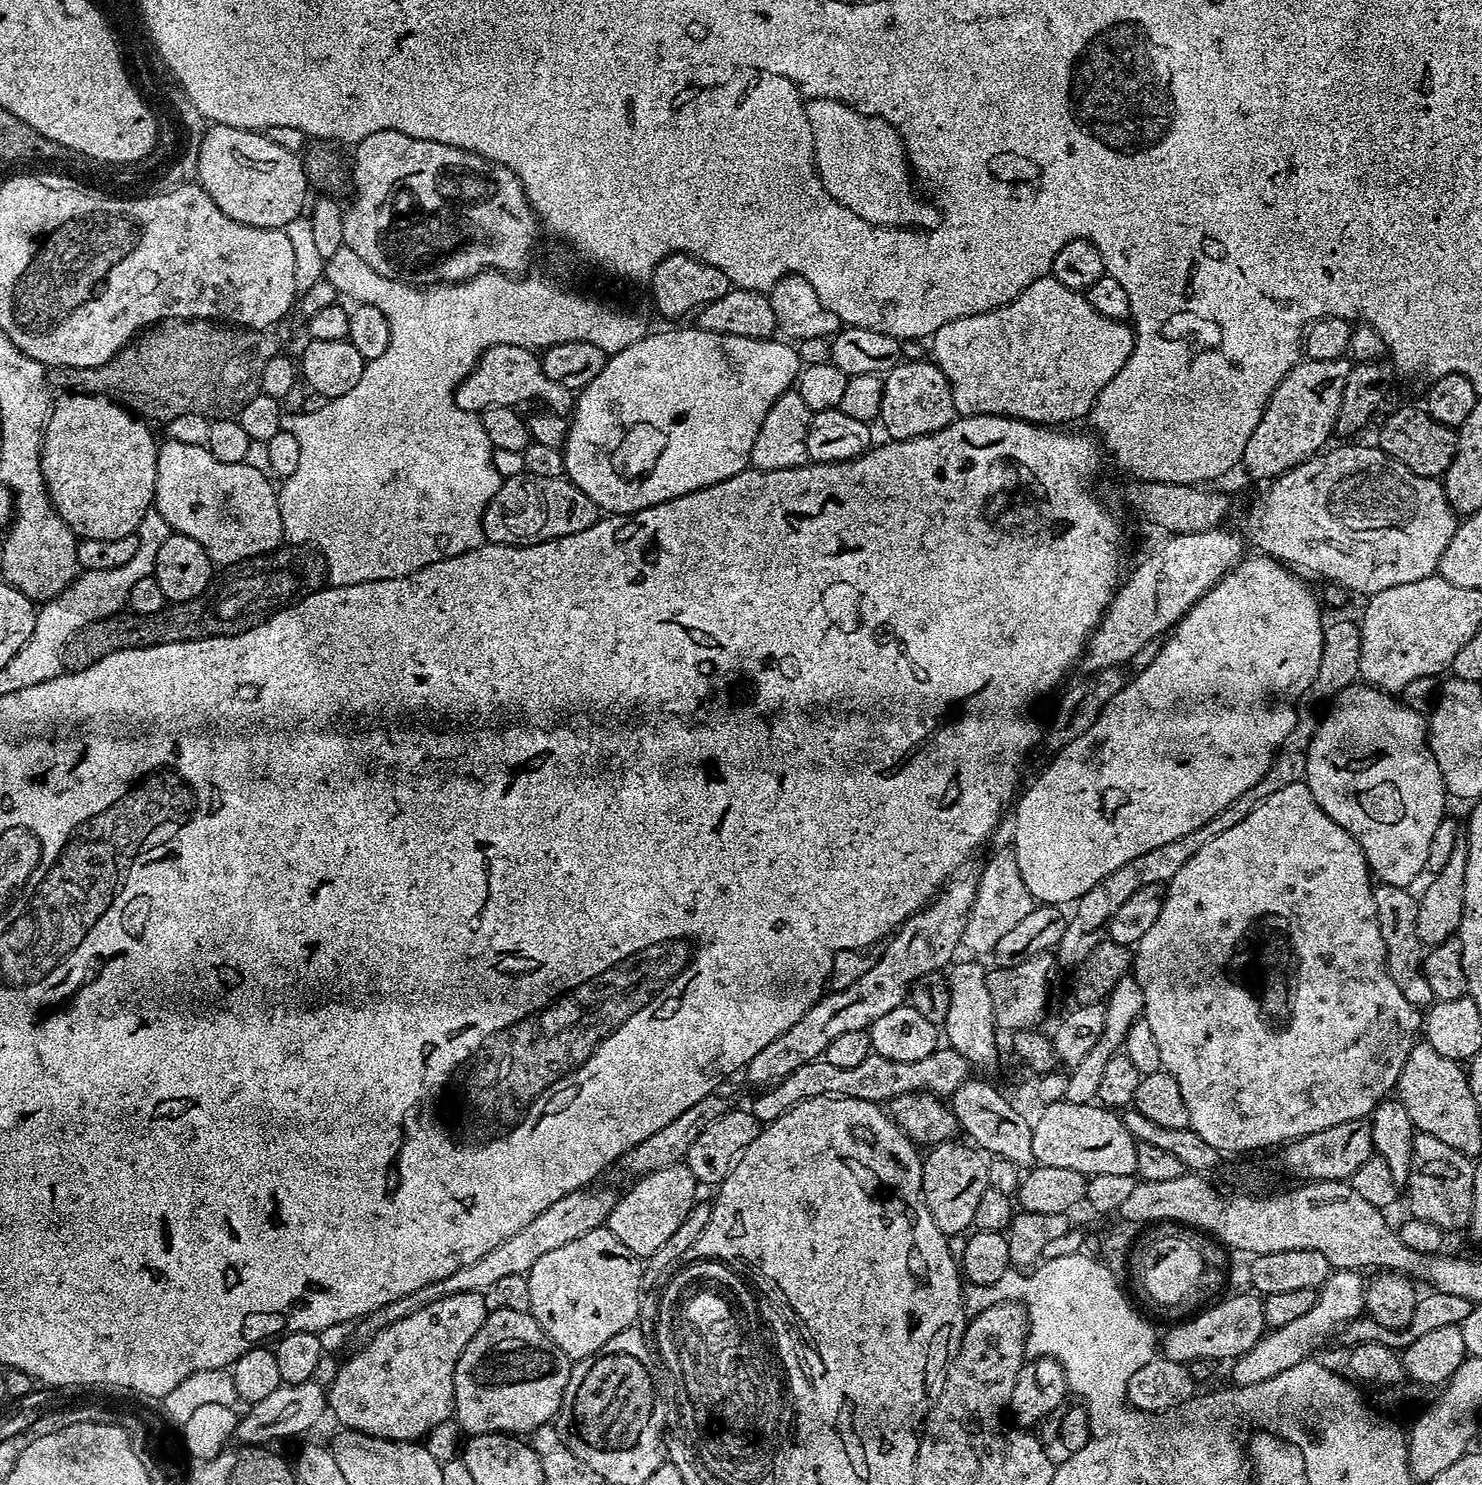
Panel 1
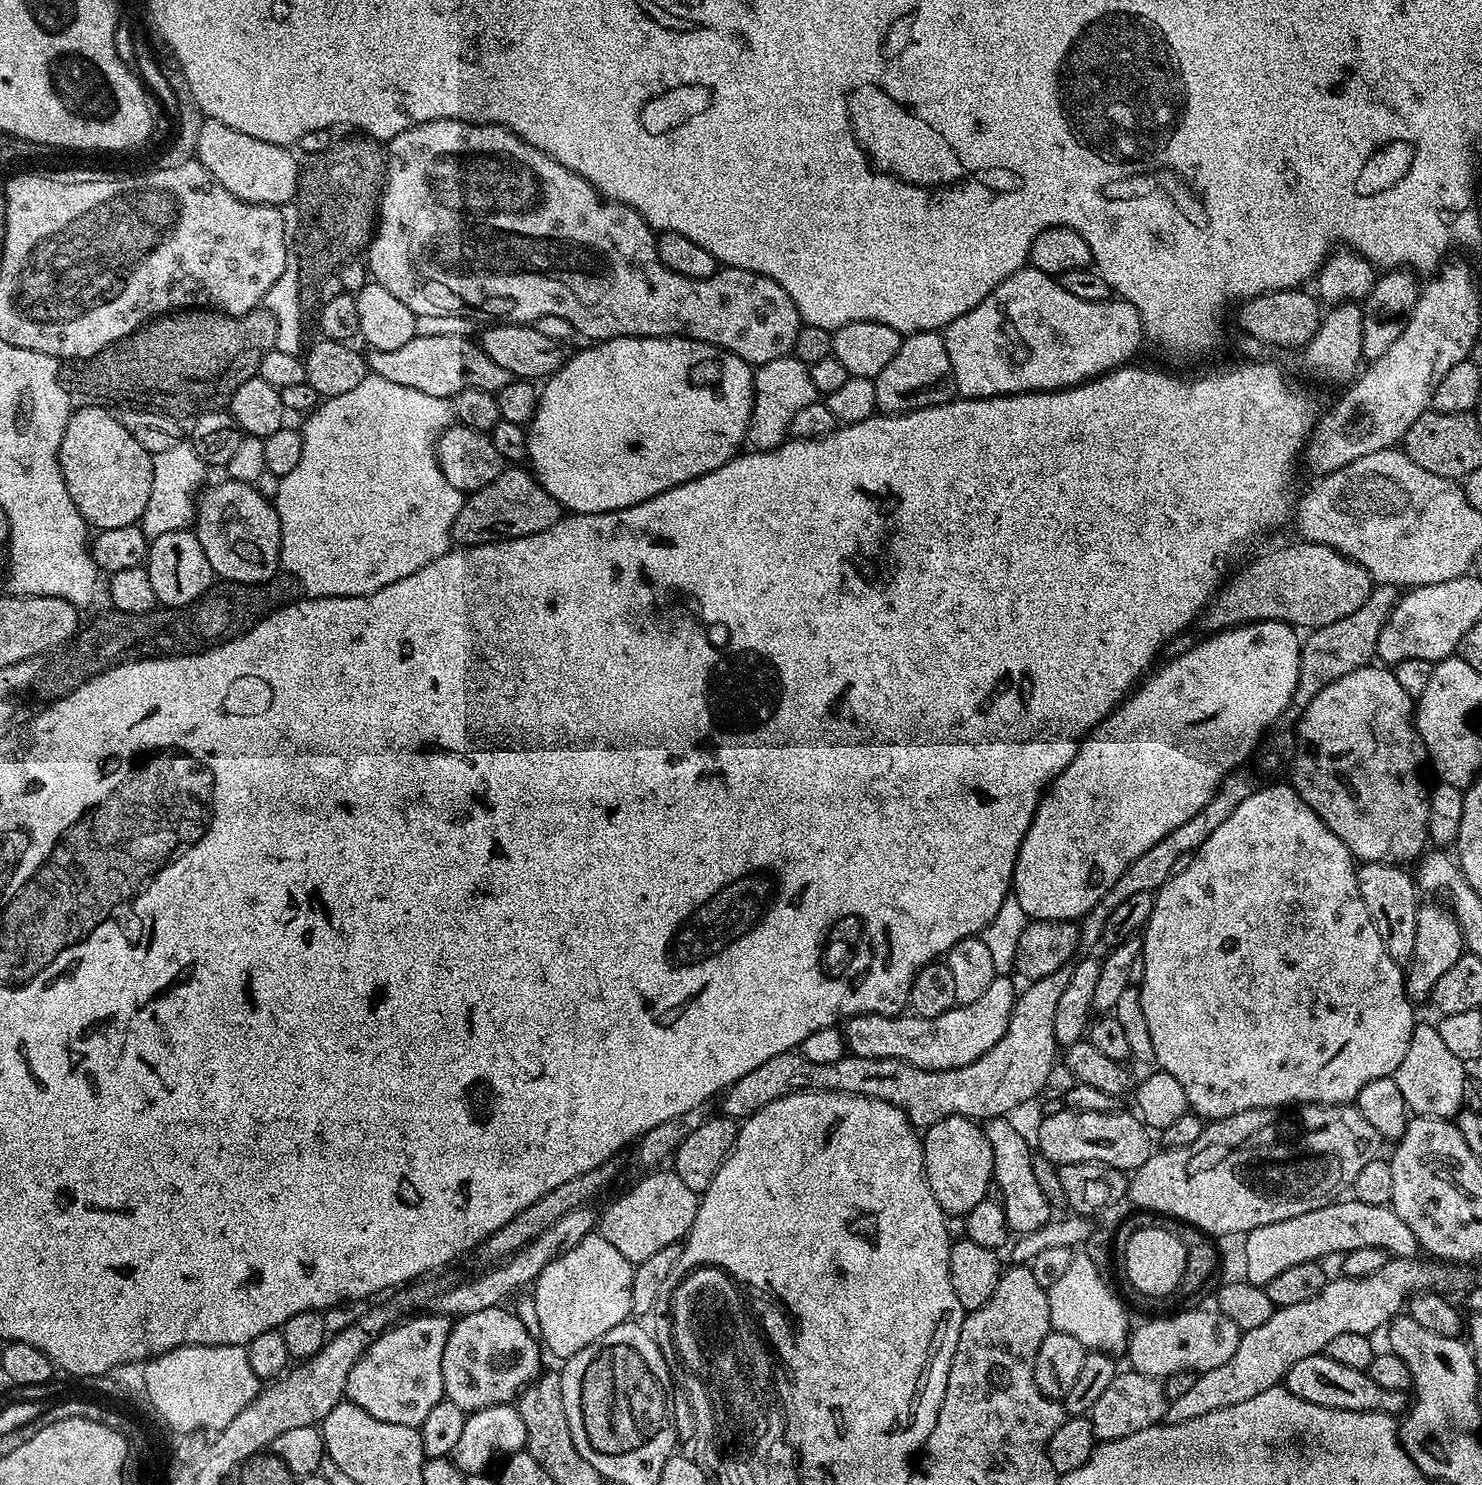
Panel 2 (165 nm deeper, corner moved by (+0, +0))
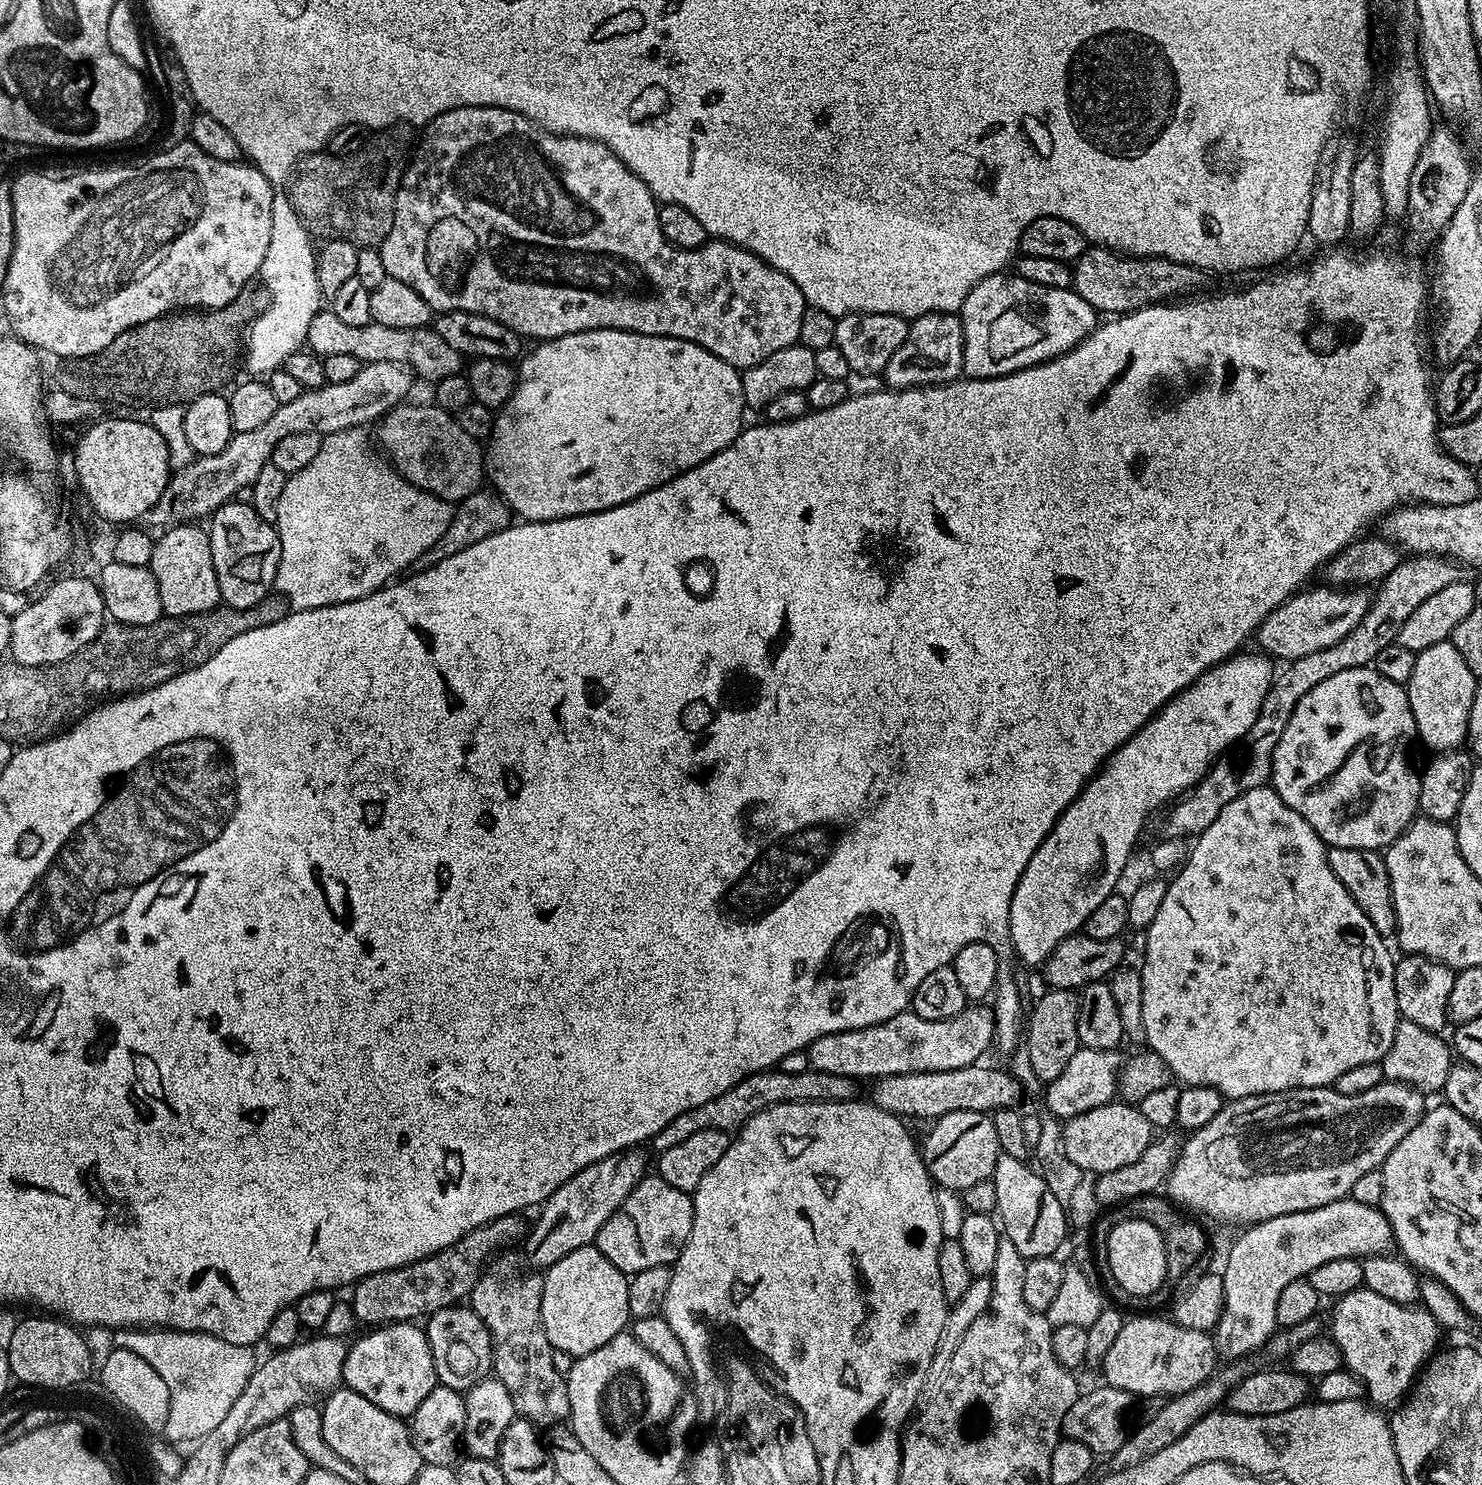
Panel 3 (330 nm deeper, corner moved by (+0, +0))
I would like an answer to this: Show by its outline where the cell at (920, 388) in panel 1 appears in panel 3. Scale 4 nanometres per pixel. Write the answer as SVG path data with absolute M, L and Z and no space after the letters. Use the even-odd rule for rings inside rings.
M935 312L915 317L908 325L906 342L898 346L894 358L886 362L882 373L887 387L927 388L929 384L948 384L961 379L964 371L964 327L954 312Z

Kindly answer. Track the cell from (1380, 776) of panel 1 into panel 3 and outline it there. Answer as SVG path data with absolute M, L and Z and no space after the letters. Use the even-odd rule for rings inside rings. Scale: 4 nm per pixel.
M1371 666L1347 668L1339 674L1333 674L1332 677L1318 682L1318 686L1314 686L1310 694L1302 694L1302 702L1294 706L1294 714L1290 714L1290 722L1286 722L1286 730L1282 730L1282 738L1278 738L1278 746L1274 746L1270 787L1276 791L1278 798L1282 798L1282 802L1286 802L1286 806L1290 806L1290 810L1298 810L1298 814L1302 814L1302 818L1306 818L1306 822L1314 826L1314 830L1322 837L1328 848L1350 846L1366 850L1383 850L1392 845L1412 825L1420 811L1418 802L1420 772L1412 765L1412 760L1408 757L1408 751L1412 748L1412 740L1414 744L1416 739L1416 723L1414 714L1410 710L1407 687L1390 682L1390 678L1382 678L1382 674L1378 674Z

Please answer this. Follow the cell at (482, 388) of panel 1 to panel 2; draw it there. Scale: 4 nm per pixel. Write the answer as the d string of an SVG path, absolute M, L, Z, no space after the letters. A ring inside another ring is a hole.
M415 336L398 350L369 351L369 373L386 378L386 382L398 382L398 386L410 386L422 394L430 394L436 400L447 400L462 390L486 390L493 394L506 386L508 372L498 366L481 350L475 339L463 336Z

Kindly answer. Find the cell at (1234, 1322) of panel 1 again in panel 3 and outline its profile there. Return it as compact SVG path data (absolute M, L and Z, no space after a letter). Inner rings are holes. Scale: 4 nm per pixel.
M1136 1316L1132 1320L1131 1317L1125 1319L1118 1338L1114 1338L1110 1350L1106 1350L1103 1383L1110 1388L1126 1390L1134 1398L1171 1398L1211 1380L1218 1368L1216 1360L1216 1342L1209 1333L1178 1326L1170 1318Z

